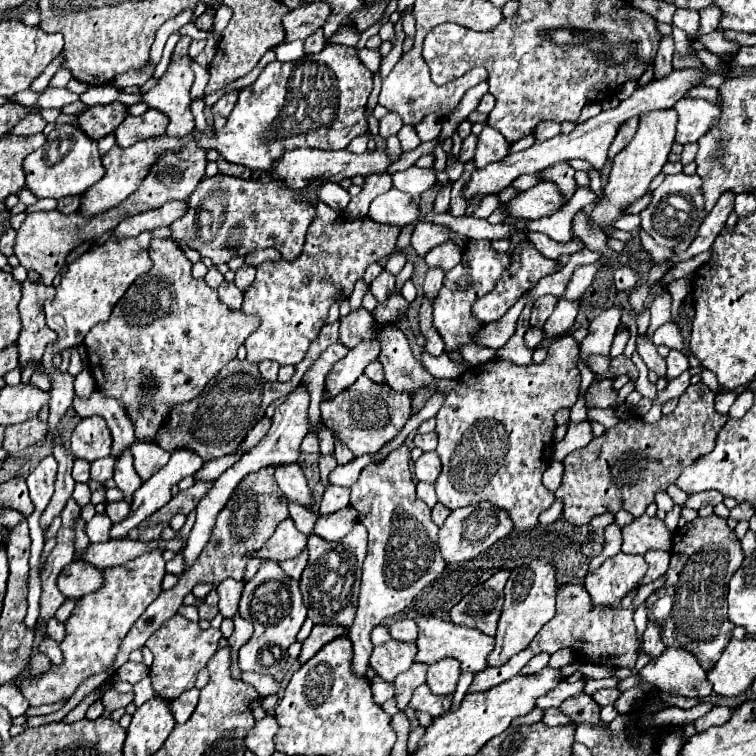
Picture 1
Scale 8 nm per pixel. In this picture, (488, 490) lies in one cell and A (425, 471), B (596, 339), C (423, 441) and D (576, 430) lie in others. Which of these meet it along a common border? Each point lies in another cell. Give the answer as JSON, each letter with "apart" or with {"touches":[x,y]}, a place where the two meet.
{"A":{"touches":[441,464]},"B":{"touches":[579,350]},"C":{"touches":[436,440]},"D":{"touches":[553,451]}}

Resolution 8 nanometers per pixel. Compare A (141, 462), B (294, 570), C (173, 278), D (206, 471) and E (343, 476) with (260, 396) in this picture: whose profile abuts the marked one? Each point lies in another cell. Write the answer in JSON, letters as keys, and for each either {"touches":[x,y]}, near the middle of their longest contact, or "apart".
{"A":{"touches":[161,447]},"B":"apart","C":{"touches":[192,399]},"D":{"touches":[218,457]},"E":"apart"}

